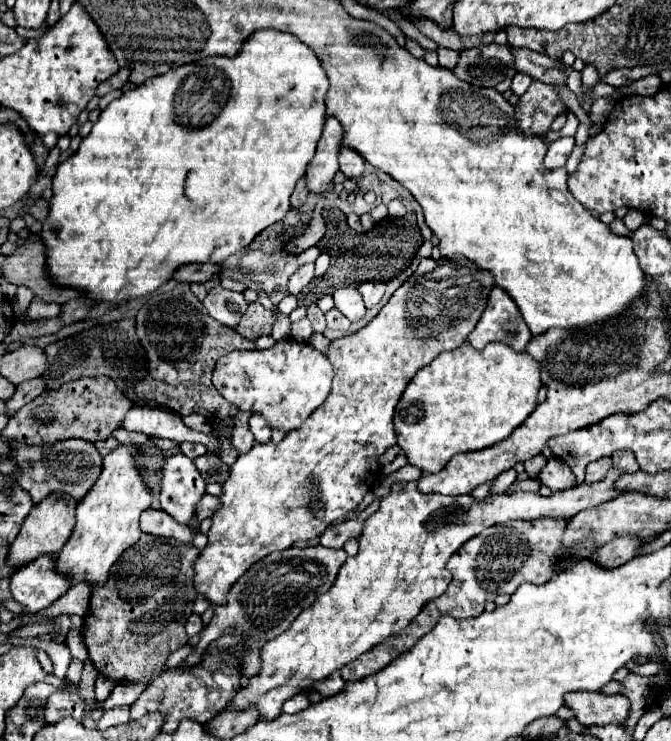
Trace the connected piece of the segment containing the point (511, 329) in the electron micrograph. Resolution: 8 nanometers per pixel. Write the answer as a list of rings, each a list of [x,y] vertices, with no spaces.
[[[493,288],[487,308],[469,336],[469,344],[483,348],[487,342],[505,342],[523,352],[531,338],[527,324],[521,324],[521,312],[513,298],[503,288]]]

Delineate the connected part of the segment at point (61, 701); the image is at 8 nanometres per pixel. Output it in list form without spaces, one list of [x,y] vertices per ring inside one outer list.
[[[57,690],[55,694],[51,694],[47,698],[45,722],[47,724],[55,724],[55,722],[59,722],[61,718],[67,718],[67,716],[73,716],[79,722],[83,720],[83,716],[85,716],[83,698],[79,694],[73,694],[73,692]]]

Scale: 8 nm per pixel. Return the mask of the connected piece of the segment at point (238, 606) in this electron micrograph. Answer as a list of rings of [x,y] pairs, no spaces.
[[[311,546],[311,548],[287,548],[281,552],[271,552],[263,560],[255,562],[229,590],[227,602],[221,606],[215,606],[213,620],[205,626],[201,632],[199,644],[193,648],[193,654],[189,654],[183,660],[183,666],[197,664],[207,650],[207,646],[217,640],[225,630],[237,628],[241,634],[249,636],[249,640],[259,640],[257,644],[251,644],[249,654],[245,656],[243,672],[245,676],[259,674],[259,648],[267,640],[273,640],[275,636],[283,634],[291,622],[321,594],[325,594],[335,576],[339,566],[347,560],[345,550],[325,548],[325,546]]]

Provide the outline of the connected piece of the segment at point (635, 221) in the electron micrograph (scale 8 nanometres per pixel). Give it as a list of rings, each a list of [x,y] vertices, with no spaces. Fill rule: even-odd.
[[[629,210],[629,214],[623,218],[623,222],[625,222],[627,230],[633,232],[633,230],[637,230],[645,222],[645,214],[641,210]]]

